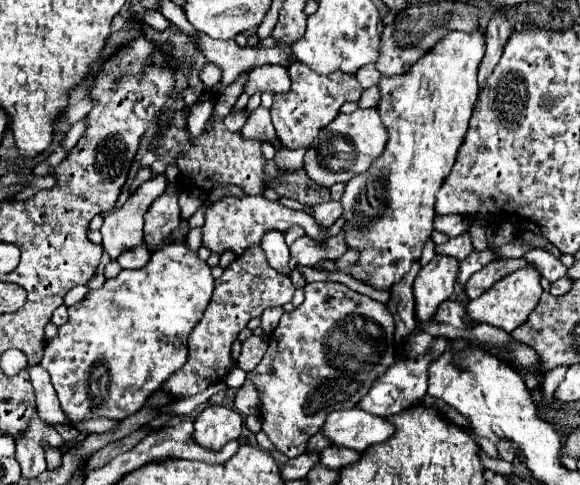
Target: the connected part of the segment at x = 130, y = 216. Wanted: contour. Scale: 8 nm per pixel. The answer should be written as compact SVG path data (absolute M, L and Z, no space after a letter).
M164 175L152 177L138 187L128 201L110 213L104 215L104 225L100 227L102 233L102 247L108 257L114 261L120 253L134 249L142 243L142 227L144 227L144 213L166 191Z

